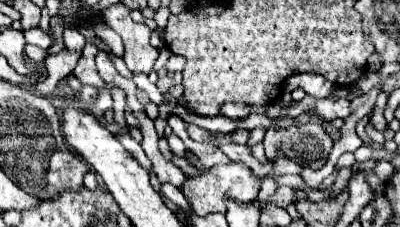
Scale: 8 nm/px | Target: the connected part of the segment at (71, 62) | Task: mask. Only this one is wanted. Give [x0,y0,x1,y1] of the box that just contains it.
[36,49,80,95]

